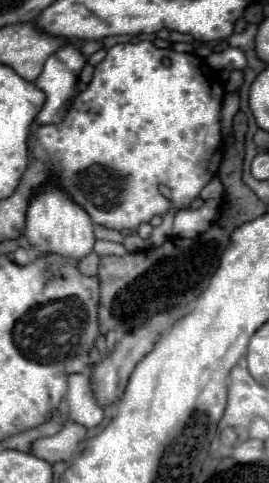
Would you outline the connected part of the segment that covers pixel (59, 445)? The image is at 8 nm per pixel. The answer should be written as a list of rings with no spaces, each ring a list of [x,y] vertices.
[[[67,421],[59,433],[37,439],[31,445],[31,453],[47,463],[67,461],[79,449],[79,443],[85,437],[85,431],[87,431],[85,427],[77,427],[77,423]]]

